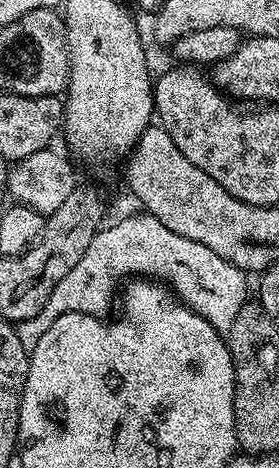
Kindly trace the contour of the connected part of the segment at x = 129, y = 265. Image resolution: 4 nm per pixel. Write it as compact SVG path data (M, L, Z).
M138 212L132 217L121 218L116 225L104 224L97 235L93 235L85 255L81 255L81 260L73 266L73 271L69 271L69 275L65 275L65 279L61 279L61 283L53 287L53 295L45 299L45 307L41 307L37 315L18 322L21 347L28 351L35 349L37 339L41 339L41 335L45 335L45 331L49 331L49 327L53 327L53 323L61 319L61 315L80 313L106 318L106 313L115 301L115 292L121 289L121 282L136 275L166 283L184 305L201 315L201 319L213 323L218 333L225 335L229 327L233 327L237 311L241 311L243 304L249 300L248 274L233 263L221 259L217 251L209 251L205 243L185 239L185 235L169 231L169 227L165 227L165 223L161 223L161 219L151 213Z

